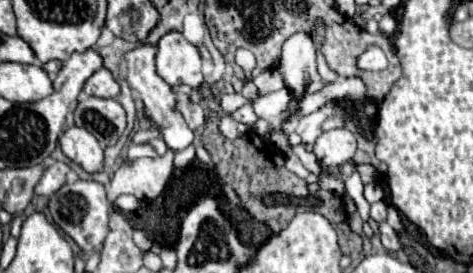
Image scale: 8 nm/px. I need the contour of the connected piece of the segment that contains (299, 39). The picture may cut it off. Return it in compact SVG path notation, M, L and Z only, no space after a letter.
M296 32L284 42L278 70L284 76L286 86L300 96L316 74L316 50L310 32Z

